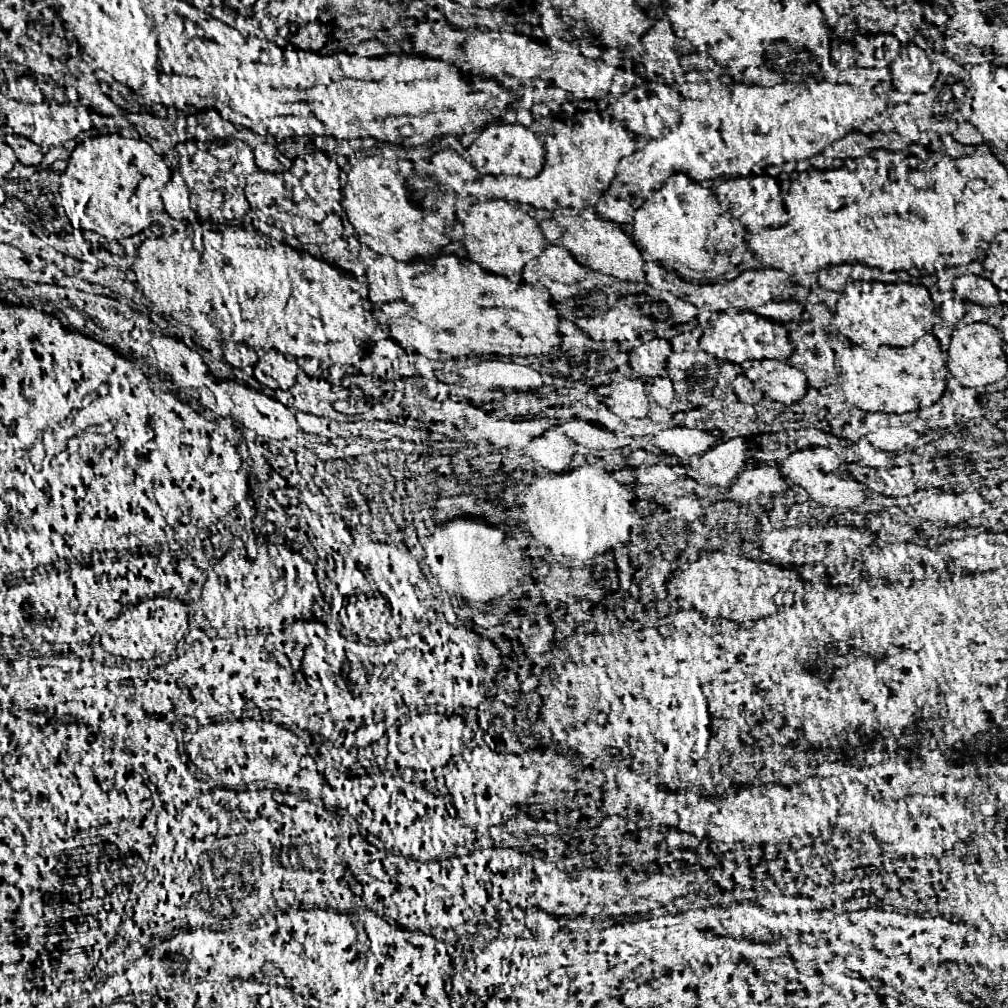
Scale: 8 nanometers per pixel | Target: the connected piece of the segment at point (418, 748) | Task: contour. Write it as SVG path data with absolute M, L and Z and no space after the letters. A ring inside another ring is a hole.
M412 713L404 723L398 725L396 737L388 741L388 751L400 767L408 767L414 771L434 771L456 759L460 747L464 747L464 741L470 735L472 727L456 713Z

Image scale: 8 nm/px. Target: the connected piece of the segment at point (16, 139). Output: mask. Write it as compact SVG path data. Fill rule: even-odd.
M6 135L4 141L14 149L14 155L18 157L18 161L22 165L28 165L28 167L36 167L42 157L44 157L44 149L40 145L36 145L34 141L26 139L26 137L20 137L20 135Z

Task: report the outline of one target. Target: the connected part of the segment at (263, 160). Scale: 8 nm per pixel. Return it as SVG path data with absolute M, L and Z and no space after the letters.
M258 145L254 149L254 157L256 157L258 169L264 169L264 171L280 173L292 165L292 161L286 159L282 153L278 153L272 145Z

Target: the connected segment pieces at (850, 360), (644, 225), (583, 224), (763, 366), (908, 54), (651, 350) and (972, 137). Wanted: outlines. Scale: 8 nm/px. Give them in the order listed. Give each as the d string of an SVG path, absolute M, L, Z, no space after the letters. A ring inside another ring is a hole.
M922 333L910 347L880 347L866 351L858 345L848 345L838 357L840 387L848 399L848 405L862 409L864 413L894 413L906 415L912 411L928 409L944 397L948 363L946 353L940 349L932 333Z
M682 173L670 175L658 191L644 197L642 203L632 211L632 233L652 261L668 265L686 278L693 278L698 273L702 280L720 282L727 272L742 261L742 255L746 253L746 231L728 213L722 215L722 209L710 189Z
M590 217L590 219L576 219L562 235L562 245L574 253L574 257L584 263L586 267L602 273L602 275L610 275L618 281L630 281L630 283L640 283L644 281L646 275L646 265L640 257L638 247L634 245L634 241L624 235L616 225L598 219L598 217Z
M778 359L750 361L744 369L744 375L762 397L768 397L782 405L798 401L808 389L804 373Z
M904 45L890 65L892 87L900 93L926 93L934 83L928 55L918 45Z
M652 337L628 353L628 365L638 377L662 377L668 367L668 357L672 349L670 343Z
M966 121L966 123L962 123L962 125L958 125L956 129L952 129L952 139L954 141L958 141L960 145L980 145L982 143L982 139L980 139L980 135L978 135L978 131Z

